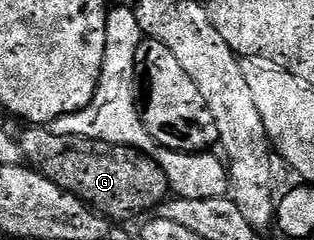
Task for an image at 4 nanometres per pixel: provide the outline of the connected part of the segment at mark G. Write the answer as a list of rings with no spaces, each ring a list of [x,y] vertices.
[[[28,126],[23,130],[25,132],[18,136],[21,157],[62,191],[82,198],[101,216],[107,216],[109,221],[128,220],[147,208],[148,211],[155,209],[157,204],[169,199],[168,179],[162,166],[130,144],[59,136],[48,126]]]

